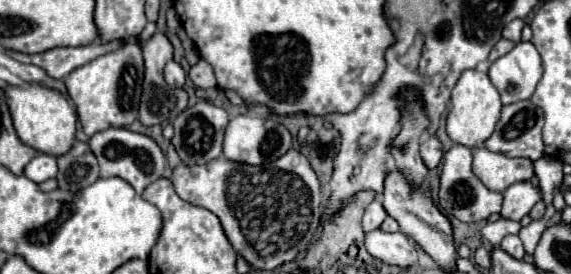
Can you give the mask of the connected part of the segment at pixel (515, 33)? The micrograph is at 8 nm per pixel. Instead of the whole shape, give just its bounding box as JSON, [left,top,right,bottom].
[503,20,523,42]

